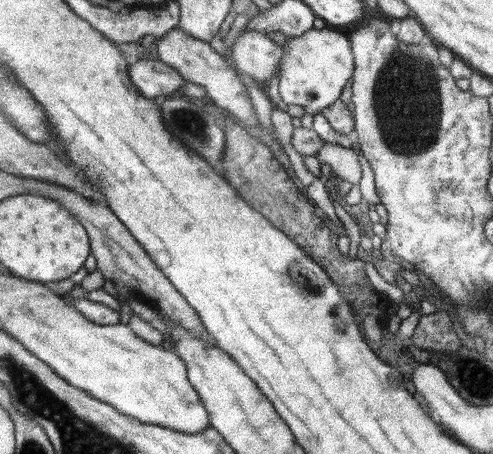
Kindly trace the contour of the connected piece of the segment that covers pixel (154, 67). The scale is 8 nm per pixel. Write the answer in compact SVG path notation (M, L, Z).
M142 59L129 63L127 68L131 83L139 89L139 93L147 99L155 97L178 95L185 79L177 73L176 69L169 67L161 60Z

